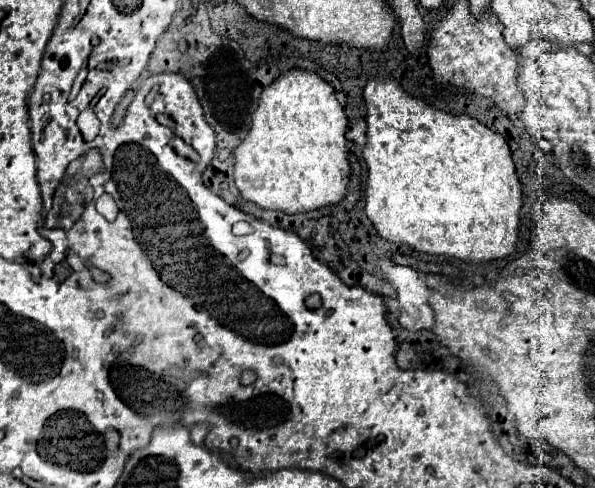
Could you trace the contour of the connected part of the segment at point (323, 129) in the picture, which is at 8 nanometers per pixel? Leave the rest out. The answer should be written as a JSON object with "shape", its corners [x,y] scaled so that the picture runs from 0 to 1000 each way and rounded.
{"shape":[[[489,139],[472,148],[452,176],[442,180],[435,197],[435,217],[425,230],[418,275],[395,303],[395,381],[405,402],[418,414],[429,414],[449,430],[476,430],[482,439],[519,434],[546,418],[573,414],[590,344],[583,332],[583,287],[580,266],[587,246],[576,217],[563,201],[563,184],[536,152]]]}

